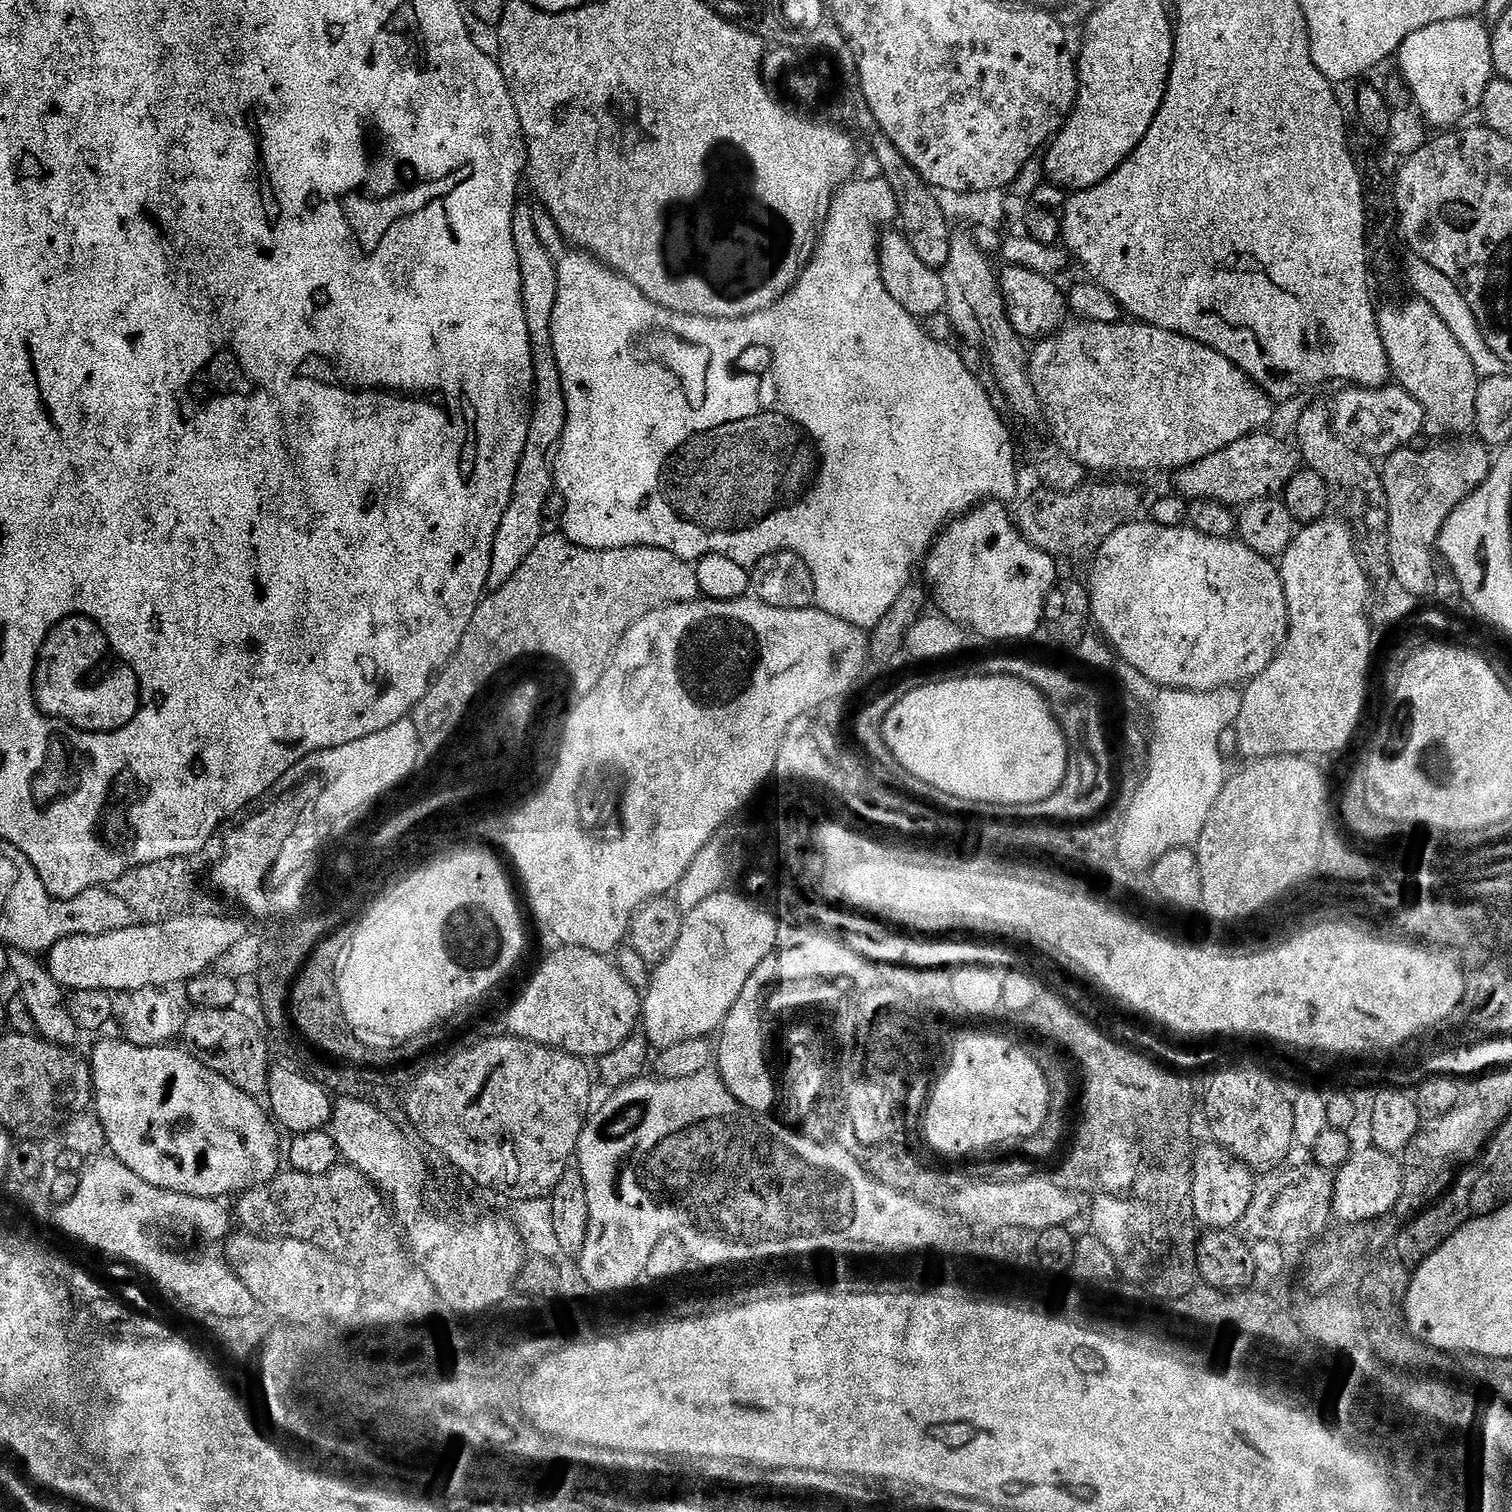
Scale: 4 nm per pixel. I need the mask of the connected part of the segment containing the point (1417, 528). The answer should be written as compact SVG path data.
M1409 447L1390 456L1384 488L1392 532L1392 557L1396 562L1396 576L1408 584L1406 590L1432 592L1431 588L1437 585L1432 579L1432 560L1438 552L1442 526L1464 497L1480 487L1493 463L1493 459L1475 454L1454 454L1448 459L1448 468L1440 468L1435 458L1413 456Z

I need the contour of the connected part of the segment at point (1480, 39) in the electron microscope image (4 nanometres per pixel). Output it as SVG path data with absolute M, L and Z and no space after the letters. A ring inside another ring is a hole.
M1468 20L1455 22L1434 22L1434 26L1422 26L1410 34L1412 40L1404 44L1404 72L1424 104L1424 112L1436 120L1436 124L1452 124L1456 116L1464 116L1477 111L1483 105L1488 83L1494 78L1492 66L1492 37L1486 37L1483 27L1478 22Z

